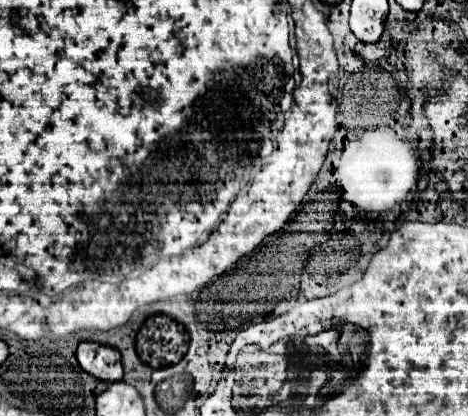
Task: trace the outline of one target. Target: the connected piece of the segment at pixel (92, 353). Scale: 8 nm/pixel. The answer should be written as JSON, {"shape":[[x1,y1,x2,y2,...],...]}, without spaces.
{"shape":[[82,341,76,351,76,359,82,365,82,369,96,379,102,381,120,381,122,379,122,355,118,349,94,343,94,341]]}

